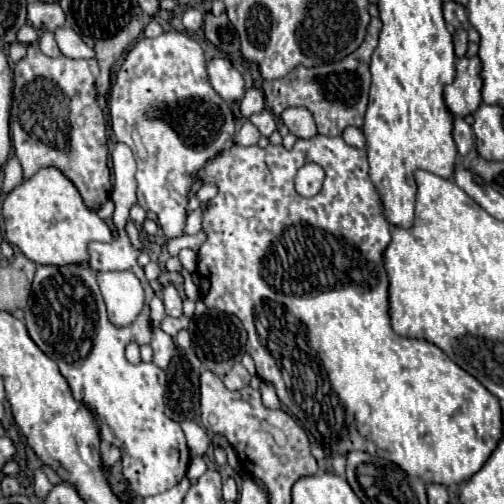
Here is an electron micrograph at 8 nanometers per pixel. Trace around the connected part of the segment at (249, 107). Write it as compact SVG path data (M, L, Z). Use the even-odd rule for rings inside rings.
M256 86L248 88L248 90L244 92L242 102L240 102L240 112L248 118L248 116L252 116L252 114L256 114L256 112L262 112L264 108L266 108L266 104L264 104L264 94L262 94L262 90L256 88Z

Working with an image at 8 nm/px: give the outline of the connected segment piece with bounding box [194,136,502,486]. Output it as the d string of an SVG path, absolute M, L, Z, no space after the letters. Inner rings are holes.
M312 136L306 140L298 140L292 150L286 150L282 144L274 146L268 144L266 148L260 146L240 146L232 144L208 158L208 162L194 174L196 182L214 184L218 188L216 198L208 200L208 206L202 216L202 230L206 232L206 242L198 250L198 276L200 276L200 298L208 308L216 308L220 312L236 316L248 334L246 352L254 358L256 372L262 380L272 382L280 402L288 408L288 412L300 420L300 424L316 438L322 448L328 448L332 454L348 454L352 450L364 450L374 456L384 456L396 462L408 476L418 476L424 482L436 484L460 484L464 478L470 478L480 470L480 466L488 460L488 454L496 448L496 442L502 434L502 410L498 398L492 396L474 376L464 372L456 366L436 344L398 336L390 326L388 314L388 276L382 262L382 252L390 242L390 224L382 210L380 192L372 184L368 176L368 160L364 148L348 146L342 138L328 138L328 136ZM314 162L324 168L326 178L322 190L312 196L304 198L294 190L294 176L298 168L304 164Z

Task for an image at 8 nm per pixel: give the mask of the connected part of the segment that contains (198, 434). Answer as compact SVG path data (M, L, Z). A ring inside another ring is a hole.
M182 420L180 422L186 438L188 438L188 448L190 448L190 454L194 456L204 456L208 446L210 446L210 436L206 434L206 430L202 426L198 426L196 422L192 420Z

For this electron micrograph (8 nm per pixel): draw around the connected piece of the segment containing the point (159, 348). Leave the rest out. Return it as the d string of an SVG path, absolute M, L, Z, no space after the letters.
M152 328L152 342L150 342L150 346L152 346L152 350L154 350L154 360L152 360L152 362L154 362L158 368L166 370L168 364L170 364L170 358L172 358L174 352L176 352L174 340L172 340L166 332L162 332L160 328Z

